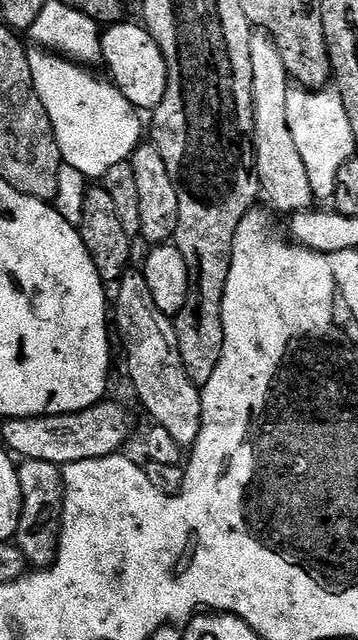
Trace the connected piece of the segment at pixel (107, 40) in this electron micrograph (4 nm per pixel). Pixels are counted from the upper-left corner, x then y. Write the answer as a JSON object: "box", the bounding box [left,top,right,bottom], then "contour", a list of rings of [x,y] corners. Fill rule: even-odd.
{"box":[100,22,168,113],"contour":[[[139,22],[113,23],[101,34],[100,54],[103,66],[108,66],[111,82],[121,91],[123,97],[144,113],[156,110],[157,105],[166,97],[168,70],[166,57],[162,57],[162,49],[158,49],[158,41],[148,28]]]}

